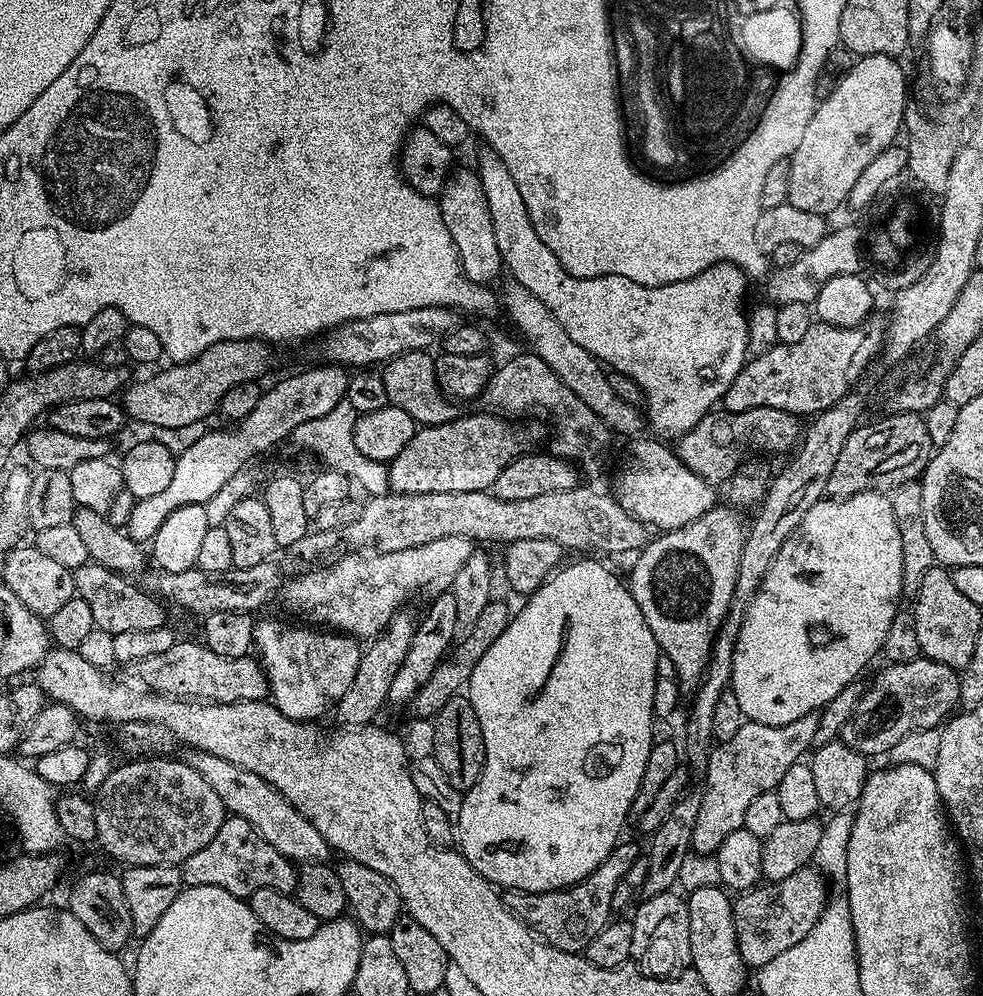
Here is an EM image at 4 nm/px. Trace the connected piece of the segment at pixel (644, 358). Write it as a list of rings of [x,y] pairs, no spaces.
[[[484,146],[481,149],[480,165],[475,165],[474,171],[480,175],[482,191],[486,193],[486,206],[490,206],[490,222],[494,222],[500,262],[509,272],[508,276],[530,290],[546,306],[573,342],[588,350],[593,358],[611,371],[626,374],[626,378],[634,378],[634,382],[638,382],[646,404],[648,400],[646,424],[648,428],[652,427],[653,437],[664,442],[679,441],[691,428],[698,426],[707,412],[721,403],[730,382],[734,382],[736,374],[744,369],[750,352],[750,316],[747,311],[744,313],[744,295],[748,292],[745,269],[736,263],[716,264],[689,280],[648,286],[621,276],[578,278],[561,266],[546,242],[536,237],[534,226],[526,214],[526,202],[522,202],[522,194],[518,194],[518,185],[510,170],[506,170],[506,162],[502,162],[491,148]]]

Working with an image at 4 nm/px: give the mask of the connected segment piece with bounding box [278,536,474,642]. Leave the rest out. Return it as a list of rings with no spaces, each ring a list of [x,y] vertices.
[[[455,536],[454,538],[434,538],[434,542],[426,542],[422,546],[417,548],[411,548],[410,550],[394,550],[393,552],[372,552],[371,554],[365,554],[360,550],[352,550],[347,554],[349,556],[340,556],[333,564],[328,564],[325,568],[316,568],[313,572],[304,572],[301,576],[296,576],[293,580],[285,579],[282,587],[278,592],[279,599],[284,599],[284,604],[297,616],[295,619],[300,622],[307,622],[312,626],[323,626],[325,629],[331,630],[337,634],[343,634],[351,636],[360,642],[368,642],[373,638],[380,635],[381,632],[386,630],[386,626],[390,622],[390,618],[394,618],[394,614],[401,611],[405,607],[404,604],[411,596],[424,595],[425,598],[431,598],[440,595],[441,592],[446,592],[451,589],[454,577],[457,576],[458,570],[462,570],[463,563],[466,562],[466,558],[470,558],[470,554],[474,551],[473,541],[462,538],[461,536]]]

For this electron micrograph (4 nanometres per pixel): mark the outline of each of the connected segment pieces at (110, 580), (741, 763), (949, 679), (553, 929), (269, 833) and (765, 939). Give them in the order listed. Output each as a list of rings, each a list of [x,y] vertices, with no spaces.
[[[91,562],[75,568],[72,577],[76,583],[76,595],[82,598],[82,602],[89,604],[97,628],[117,636],[129,630],[158,630],[165,627],[165,605],[151,591],[143,587],[140,589],[138,585],[132,584],[136,582],[129,577]]]
[[[811,712],[794,722],[786,722],[784,726],[768,726],[767,724],[754,724],[746,722],[734,734],[734,738],[719,741],[708,753],[708,771],[703,773],[704,788],[700,792],[700,809],[698,818],[694,822],[692,831],[691,851],[708,852],[715,854],[718,846],[722,846],[723,839],[734,834],[734,830],[743,828],[746,810],[758,794],[775,792],[776,787],[782,782],[782,774],[790,770],[790,766],[801,763],[809,755],[814,734],[818,731],[819,712]]]
[[[923,658],[884,667],[888,668],[865,687],[854,714],[846,718],[838,737],[839,743],[858,750],[866,758],[888,754],[896,742],[912,731],[943,725],[960,704],[960,672],[955,668]]]
[[[617,843],[608,857],[579,884],[559,888],[556,892],[527,892],[509,888],[502,896],[504,905],[540,939],[547,940],[558,950],[583,953],[613,919],[614,890],[618,890],[618,886],[633,875],[641,859],[641,845],[639,848],[636,844],[624,843]]]
[[[185,747],[183,749],[182,759],[202,778],[206,778],[207,784],[218,793],[218,798],[222,798],[225,813],[246,818],[274,850],[278,850],[293,862],[310,864],[313,862],[324,862],[329,859],[330,849],[326,838],[314,830],[312,823],[295,808],[290,801],[281,794],[276,792],[274,786],[270,786],[258,774],[250,770],[242,770],[242,766],[234,766],[234,762],[226,762],[226,758],[218,758],[218,754],[206,754],[197,748]]]
[[[809,866],[790,874],[790,878],[773,880],[763,886],[749,888],[733,899],[734,930],[738,938],[738,950],[749,969],[766,966],[782,950],[798,946],[818,922],[830,899],[825,877],[815,867]]]

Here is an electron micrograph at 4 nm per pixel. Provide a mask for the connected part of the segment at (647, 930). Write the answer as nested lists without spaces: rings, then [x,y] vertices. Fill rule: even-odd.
[[[669,890],[641,899],[640,909],[637,910],[636,916],[631,917],[634,934],[632,960],[644,975],[657,976],[659,980],[682,975],[689,971],[692,963],[688,902],[683,895],[675,896],[674,893],[675,891]]]

